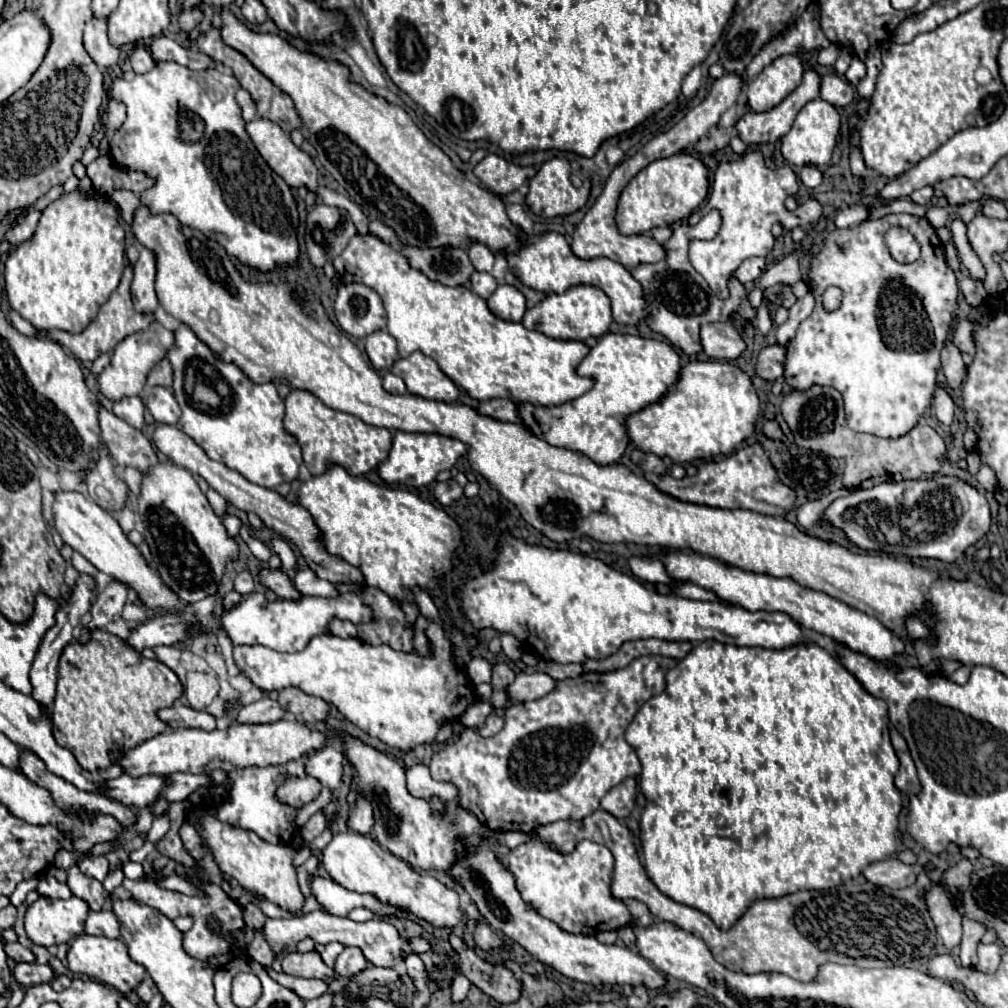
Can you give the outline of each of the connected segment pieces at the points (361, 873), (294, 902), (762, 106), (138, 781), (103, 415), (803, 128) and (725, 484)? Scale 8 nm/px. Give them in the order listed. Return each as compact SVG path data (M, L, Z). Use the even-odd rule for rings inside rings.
M338 832L332 836L330 844L322 850L322 864L334 882L344 886L346 890L374 894L382 898L382 902L390 902L392 906L402 906L404 910L416 914L418 918L442 928L464 928L466 916L460 910L460 898L454 890L446 888L432 876L422 876L414 872L406 862L392 856L388 850L382 850L378 842L370 836L354 834L354 832Z
M202 810L202 814L198 816L196 828L202 836L204 846L212 852L212 858L218 864L220 872L232 876L234 880L238 880L240 886L244 886L256 894L262 894L266 900L278 904L284 910L298 912L302 908L304 896L300 892L300 886L296 880L296 870L292 866L292 856L296 854L296 850L290 850L288 846L282 846L282 844L270 844L270 842L258 838L258 834L252 830L224 824L218 818L214 818L212 814L208 814L206 810Z
M796 54L776 58L746 86L748 106L754 112L766 112L782 102L802 82L802 62Z
M122 774L120 778L106 782L106 796L126 806L144 808L158 800L162 786L166 784L166 778L130 778L128 774Z
M100 408L100 428L102 442L106 442L110 454L120 466L132 466L146 474L148 468L158 464L152 442L140 430L134 430L130 424L122 422L106 408Z
M812 100L798 112L790 132L782 138L782 156L786 158L786 162L796 164L796 166L812 164L812 166L824 168L830 164L838 134L840 134L840 116L836 108L830 106L828 102Z
M744 446L736 450L730 458L724 458L722 462L708 462L698 468L696 476L676 480L670 474L662 474L654 480L654 486L682 502L700 504L700 506L714 506L714 508L746 508L752 512L768 514L768 516L784 516L788 510L792 510L794 504L794 490L780 484L774 478L774 468L768 462L764 450L756 446Z

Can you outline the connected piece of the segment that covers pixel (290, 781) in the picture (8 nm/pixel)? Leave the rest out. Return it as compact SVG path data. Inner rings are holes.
M288 776L276 790L276 798L282 804L288 804L296 810L300 810L302 806L306 806L308 802L314 802L322 792L322 784L312 778L298 778L298 776Z

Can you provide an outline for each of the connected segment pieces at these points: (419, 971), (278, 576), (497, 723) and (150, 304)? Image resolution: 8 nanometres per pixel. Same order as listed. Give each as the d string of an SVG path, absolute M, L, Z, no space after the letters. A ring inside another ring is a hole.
M410 954L410 956L406 956L406 968L408 968L408 976L412 978L412 982L414 982L414 988L416 988L416 992L424 992L424 990L428 990L428 972L426 972L426 968L424 968L424 964L422 964L422 960L418 958L418 956L414 956L414 954Z
M262 570L260 572L260 580L278 598L300 598L302 596L300 592L294 590L294 586L290 584L290 578L284 572L280 572L280 570Z
M492 714L492 716L488 716L486 726L484 726L484 728L478 728L476 732L480 732L482 736L494 736L494 734L498 734L502 728L504 728L504 718Z
M142 246L140 256L134 264L132 280L132 300L138 312L154 312L158 308L154 280L156 280L156 256L150 248Z

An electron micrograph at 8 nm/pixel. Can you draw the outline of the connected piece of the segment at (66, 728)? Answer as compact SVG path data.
M94 628L90 630L88 642L70 642L60 656L58 688L50 712L52 734L58 740L58 732L62 732L62 742L76 756L78 764L88 772L96 772L98 768L112 766L114 758L118 758L126 748L134 748L138 746L138 742L144 742L146 738L164 732L166 726L158 720L156 710L172 706L172 702L180 698L180 694L182 694L182 684L170 668L162 666L162 662L158 662L156 668L154 662L154 670L152 670L144 662L142 654L136 652L132 646L124 644L118 636L102 628Z

